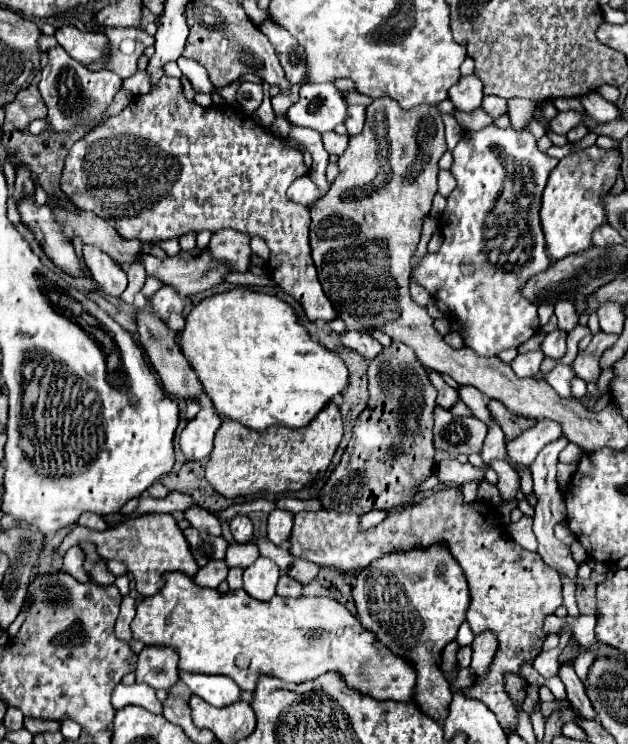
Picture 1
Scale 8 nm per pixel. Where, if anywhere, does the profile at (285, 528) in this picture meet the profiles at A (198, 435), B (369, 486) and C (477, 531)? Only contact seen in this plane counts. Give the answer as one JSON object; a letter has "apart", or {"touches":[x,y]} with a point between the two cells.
{"A":"apart","B":"apart","C":{"touches":[292,527]}}

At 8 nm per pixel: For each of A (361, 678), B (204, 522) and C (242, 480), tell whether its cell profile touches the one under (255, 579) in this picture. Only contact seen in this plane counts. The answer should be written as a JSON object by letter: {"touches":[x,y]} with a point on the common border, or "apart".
{"A":{"touches":[254,597]},"B":"apart","C":"apart"}

